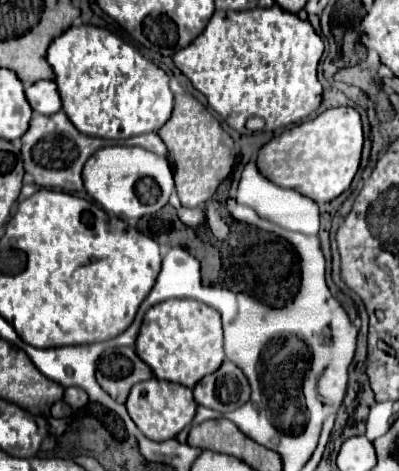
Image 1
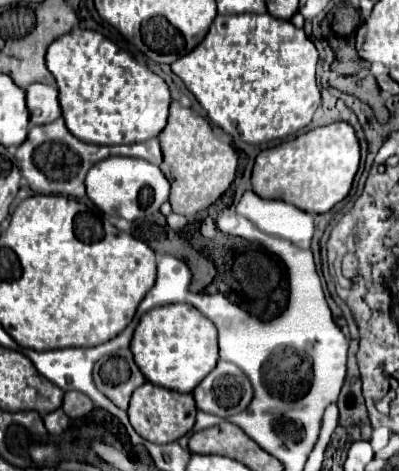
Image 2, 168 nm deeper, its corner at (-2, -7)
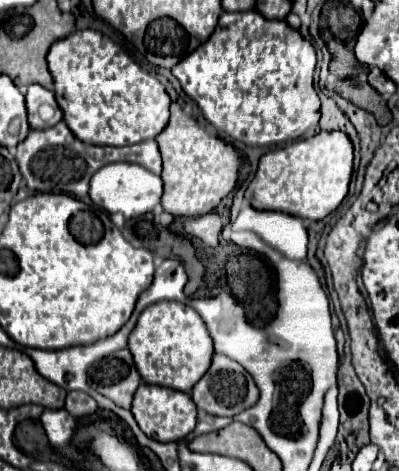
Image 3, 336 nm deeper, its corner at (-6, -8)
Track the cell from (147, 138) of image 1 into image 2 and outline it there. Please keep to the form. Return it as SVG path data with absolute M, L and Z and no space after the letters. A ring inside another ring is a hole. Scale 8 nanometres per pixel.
M58 117L54 123L48 125L34 125L28 131L28 139L18 147L16 159L20 165L20 171L24 179L28 181L30 189L34 193L42 195L64 195L64 197L74 197L74 199L84 199L84 177L88 169L98 163L104 157L110 155L136 155L142 159L148 159L150 163L160 165L162 163L162 151L158 139L148 139L144 143L134 143L134 145L120 145L120 147L102 147L102 145L90 145L80 139L76 139L64 125L64 119Z

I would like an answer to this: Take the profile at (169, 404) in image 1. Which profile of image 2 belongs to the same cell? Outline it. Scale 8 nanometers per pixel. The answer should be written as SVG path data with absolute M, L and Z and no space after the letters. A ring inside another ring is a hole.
M144 383L142 387L138 387L132 393L132 401L128 407L128 415L130 415L130 423L136 429L136 433L140 437L144 437L150 443L172 443L178 441L182 435L186 435L192 427L194 427L194 419L196 419L196 403L192 399L192 395L182 395L152 383Z

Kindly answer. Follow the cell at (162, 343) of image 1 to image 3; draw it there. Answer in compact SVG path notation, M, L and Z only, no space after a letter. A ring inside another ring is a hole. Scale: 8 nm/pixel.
M180 302L150 304L138 318L128 336L128 350L146 384L166 386L180 392L190 392L196 380L204 376L212 360L212 338L198 312Z

